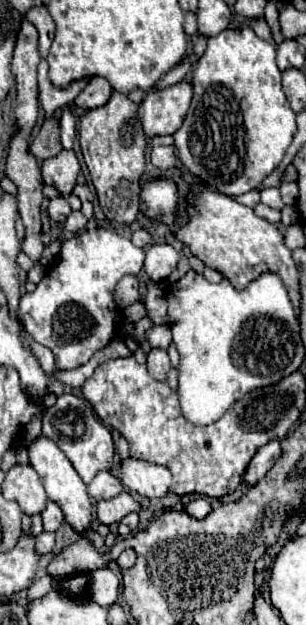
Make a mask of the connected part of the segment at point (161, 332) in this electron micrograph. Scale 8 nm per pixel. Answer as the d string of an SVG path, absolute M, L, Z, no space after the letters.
M151 326L147 340L151 344L151 348L163 348L167 350L171 344L171 330L169 326Z

